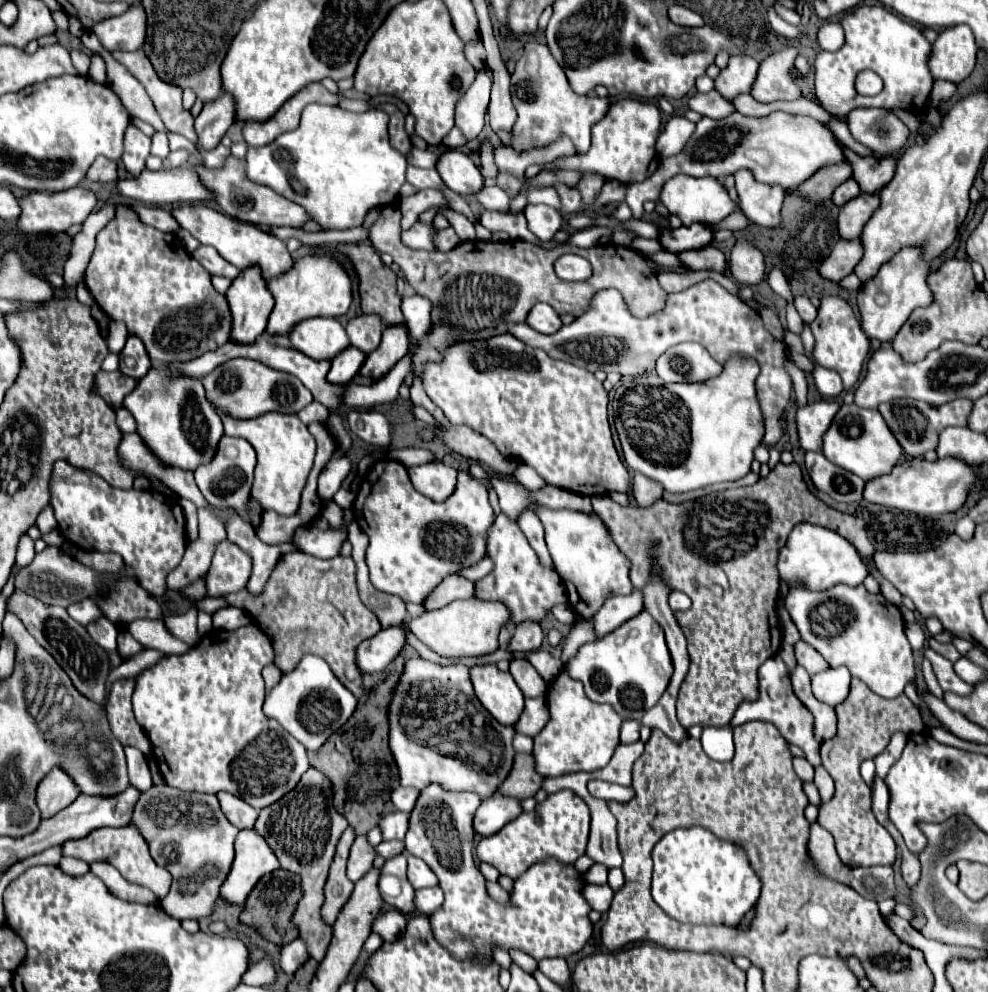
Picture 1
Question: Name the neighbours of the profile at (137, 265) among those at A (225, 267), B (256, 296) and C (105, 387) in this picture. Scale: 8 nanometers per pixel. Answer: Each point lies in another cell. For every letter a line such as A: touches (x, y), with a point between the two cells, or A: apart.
A: touches (201, 264)
B: touches (230, 316)
C: apart

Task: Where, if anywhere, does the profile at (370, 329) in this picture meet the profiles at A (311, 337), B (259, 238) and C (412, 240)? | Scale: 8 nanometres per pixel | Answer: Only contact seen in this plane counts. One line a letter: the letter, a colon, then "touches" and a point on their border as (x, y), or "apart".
A: touches (346, 335)
B: apart
C: apart

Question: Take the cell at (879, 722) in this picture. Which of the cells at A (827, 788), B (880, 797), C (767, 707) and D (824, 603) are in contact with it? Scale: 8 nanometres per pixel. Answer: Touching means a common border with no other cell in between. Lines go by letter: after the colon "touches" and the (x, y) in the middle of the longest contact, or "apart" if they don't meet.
A: touches (832, 780)
B: touches (879, 821)
C: touches (820, 754)
D: touches (875, 692)

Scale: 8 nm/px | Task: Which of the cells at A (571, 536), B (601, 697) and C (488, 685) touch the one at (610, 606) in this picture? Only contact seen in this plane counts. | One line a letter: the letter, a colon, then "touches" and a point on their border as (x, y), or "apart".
A: touches (608, 599)
B: touches (621, 625)
C: apart

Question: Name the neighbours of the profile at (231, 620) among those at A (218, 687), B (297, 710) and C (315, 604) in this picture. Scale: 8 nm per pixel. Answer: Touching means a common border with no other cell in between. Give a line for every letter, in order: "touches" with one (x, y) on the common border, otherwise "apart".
A: touches (234, 629)
B: apart
C: touches (244, 610)

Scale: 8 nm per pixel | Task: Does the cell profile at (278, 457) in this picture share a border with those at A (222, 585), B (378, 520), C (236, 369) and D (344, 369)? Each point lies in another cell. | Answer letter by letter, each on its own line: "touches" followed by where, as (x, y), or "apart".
A: apart
B: apart
C: touches (256, 417)
D: apart

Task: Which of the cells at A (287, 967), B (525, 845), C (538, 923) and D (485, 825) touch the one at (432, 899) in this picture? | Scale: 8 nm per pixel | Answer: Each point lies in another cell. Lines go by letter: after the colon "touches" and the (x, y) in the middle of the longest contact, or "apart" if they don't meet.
A: apart
B: apart
C: touches (443, 900)
D: apart

